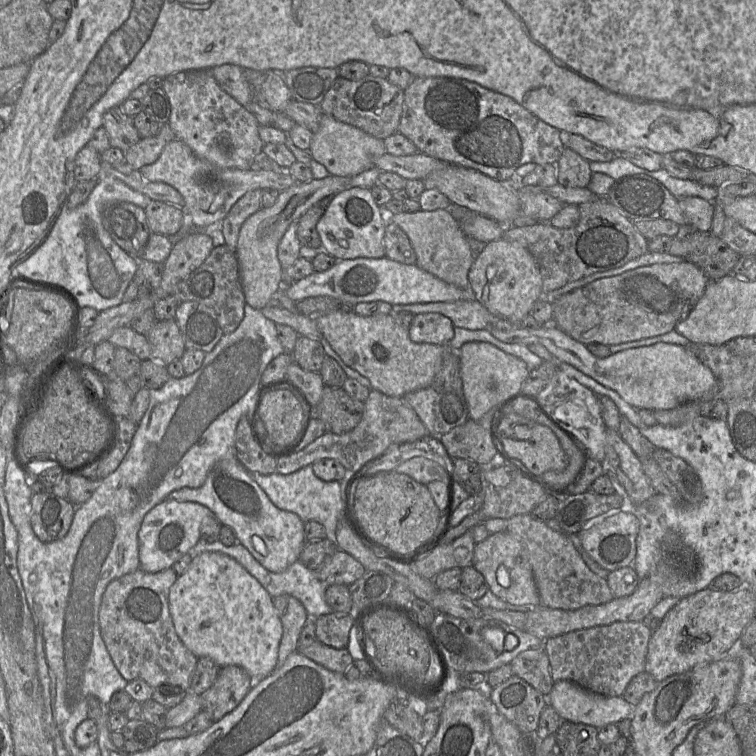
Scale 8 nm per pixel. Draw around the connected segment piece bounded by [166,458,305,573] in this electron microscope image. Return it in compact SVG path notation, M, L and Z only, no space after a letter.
M237 458L223 459L216 463L200 488L175 490L166 499L172 499L178 502L195 502L207 507L222 525L228 526L234 531L238 542L270 572L281 573L294 562L298 561L305 545L303 521L295 513L277 508Z

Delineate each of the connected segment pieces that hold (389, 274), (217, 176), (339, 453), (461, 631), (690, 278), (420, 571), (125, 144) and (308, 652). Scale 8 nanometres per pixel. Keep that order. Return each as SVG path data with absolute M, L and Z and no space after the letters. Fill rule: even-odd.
M386 256L378 259L355 258L338 260L334 266L283 286L286 296L294 302L309 297L326 296L356 305L361 302L383 301L391 305L431 302L454 302L470 297L468 290L448 284L415 265L393 261Z
M173 139L152 164L139 169L143 177L152 182L163 182L175 188L184 198L188 223L195 230L219 225L232 206L245 193L255 189L286 190L299 183L287 171L274 172L264 169L228 169L199 158L181 140Z
M374 389L370 390L369 396L364 402L364 411L359 424L344 434L326 432L312 443L308 444L297 453L277 459L276 473L283 475L294 473L303 467L312 465L321 459L333 459L340 462L348 472L361 472L360 469L368 462L380 457L391 445L415 442L424 437L430 436L429 431L419 419L414 409L403 399L387 396Z
M438 612L433 622L430 624L430 627L438 641L449 668L460 674L470 672L488 674L490 671L501 666L509 665L520 653L527 650L538 649L544 642L544 640L523 630L519 630L500 620L491 618L462 619ZM488 627L500 627L505 632L515 635L518 638L517 646L510 651L495 651L481 636L481 631Z
M685 260L680 263L638 267L617 276L596 280L560 296L552 303L553 319L550 325L584 345L612 346L663 335L675 329L676 324L702 297L709 282L708 277L696 265Z
M468 530L452 543L441 544L429 555L408 566L421 577L433 580L437 574L444 570L451 568L463 569L472 565L475 545L472 531Z
M121 105L104 114L103 127L109 136L110 145L121 149L124 153L140 140L133 117L126 115Z
M317 640L312 645L297 649L297 651L315 663L336 673L343 674L354 663L354 659L347 648L335 649Z

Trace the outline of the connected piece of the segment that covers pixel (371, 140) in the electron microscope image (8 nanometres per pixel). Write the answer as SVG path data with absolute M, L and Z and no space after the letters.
M322 114L319 127L314 132L309 152L314 160L325 166L330 175L354 177L375 167L375 161L387 153L384 140L376 138L363 130L337 121Z

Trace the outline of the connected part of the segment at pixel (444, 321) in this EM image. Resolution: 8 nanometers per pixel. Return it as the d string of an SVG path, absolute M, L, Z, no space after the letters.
M424 313L414 315L408 333L414 343L449 346L454 329L452 321L444 315Z

